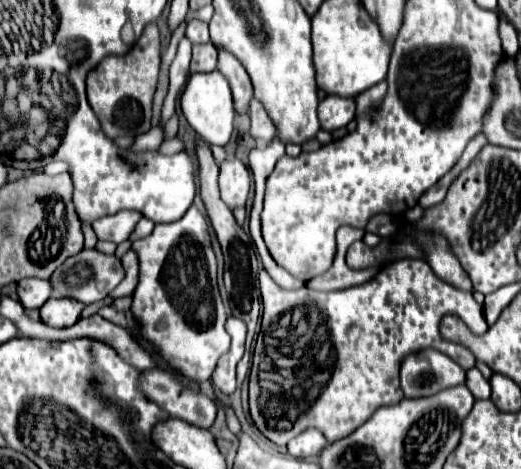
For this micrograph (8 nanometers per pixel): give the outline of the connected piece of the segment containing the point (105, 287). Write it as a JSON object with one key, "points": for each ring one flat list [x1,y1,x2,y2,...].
{"points":[[83,248,79,254,71,256,53,272,51,284,53,284,53,294,59,298,75,298,83,304,93,304,103,298,107,298,115,286,125,278,125,268,121,260,115,254,103,254,97,248]]}

